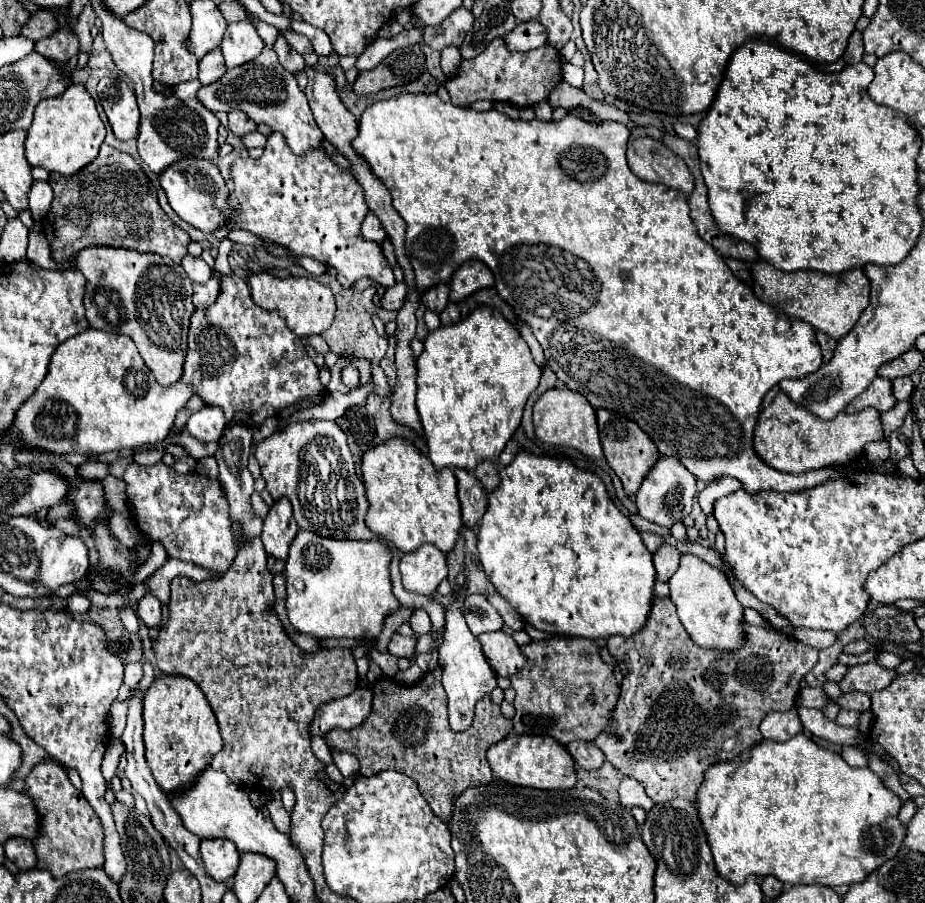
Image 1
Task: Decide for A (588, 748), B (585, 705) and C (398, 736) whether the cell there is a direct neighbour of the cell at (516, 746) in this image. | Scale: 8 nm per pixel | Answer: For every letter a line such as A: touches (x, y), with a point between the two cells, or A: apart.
A: touches (571, 755)
B: touches (541, 735)
C: touches (489, 748)

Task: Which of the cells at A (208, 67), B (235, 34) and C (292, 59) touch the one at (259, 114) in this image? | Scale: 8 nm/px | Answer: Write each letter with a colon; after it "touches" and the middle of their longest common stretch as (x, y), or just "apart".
A: touches (215, 80)
B: touches (259, 54)
C: touches (278, 57)

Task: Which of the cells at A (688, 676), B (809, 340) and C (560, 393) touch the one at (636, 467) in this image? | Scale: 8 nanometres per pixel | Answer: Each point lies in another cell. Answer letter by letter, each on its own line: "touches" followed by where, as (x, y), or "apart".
A: apart
B: touches (636, 424)
C: touches (599, 434)

